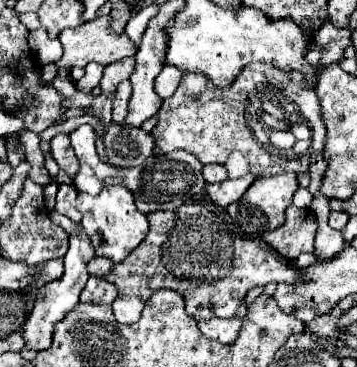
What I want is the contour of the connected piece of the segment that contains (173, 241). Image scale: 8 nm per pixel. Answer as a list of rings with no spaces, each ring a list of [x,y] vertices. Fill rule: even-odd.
[[[184,203],[172,211],[148,213],[148,223],[150,223],[150,231],[146,239],[122,263],[112,263],[106,257],[92,257],[88,263],[88,273],[92,277],[102,277],[116,285],[118,297],[112,303],[112,309],[114,309],[116,321],[120,323],[128,323],[128,325],[136,323],[140,319],[144,303],[150,297],[150,291],[158,291],[158,289],[172,289],[180,293],[186,301],[186,313],[198,321],[198,319],[210,319],[210,317],[220,317],[220,319],[234,317],[242,299],[254,287],[266,287],[272,281],[288,283],[288,285],[302,283],[300,269],[294,269],[288,263],[280,261],[274,253],[262,249],[254,241],[242,239],[242,237],[234,237],[230,241],[228,227],[224,227],[224,223],[214,219],[214,213],[210,213],[202,203]]]

